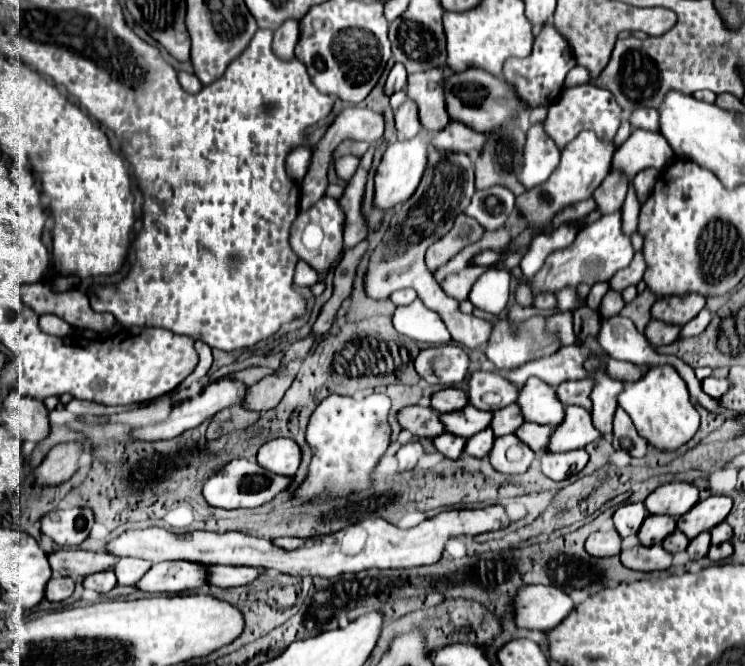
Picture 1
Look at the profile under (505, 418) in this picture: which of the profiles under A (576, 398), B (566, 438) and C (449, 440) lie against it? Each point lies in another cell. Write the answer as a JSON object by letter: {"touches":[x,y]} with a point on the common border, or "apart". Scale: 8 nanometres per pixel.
{"A":"apart","B":"apart","C":"apart"}

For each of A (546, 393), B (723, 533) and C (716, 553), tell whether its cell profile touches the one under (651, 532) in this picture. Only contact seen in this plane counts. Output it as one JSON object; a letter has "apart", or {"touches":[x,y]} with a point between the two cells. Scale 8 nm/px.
{"A":"apart","B":"apart","C":"apart"}

